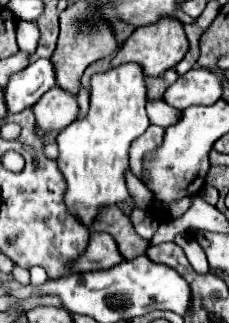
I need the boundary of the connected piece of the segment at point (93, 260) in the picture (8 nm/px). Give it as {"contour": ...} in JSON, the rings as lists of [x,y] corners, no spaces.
{"contour":[[[92,232],[90,244],[88,244],[80,264],[76,264],[76,268],[80,268],[80,272],[108,270],[108,268],[118,266],[120,262],[124,262],[124,258],[122,258],[114,238],[104,232]]]}

